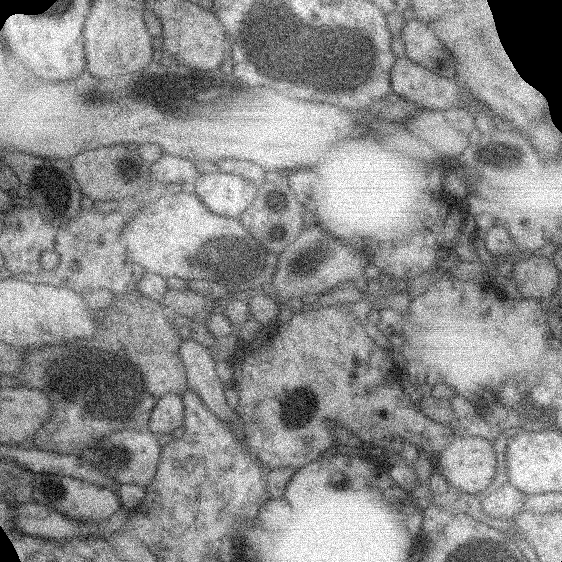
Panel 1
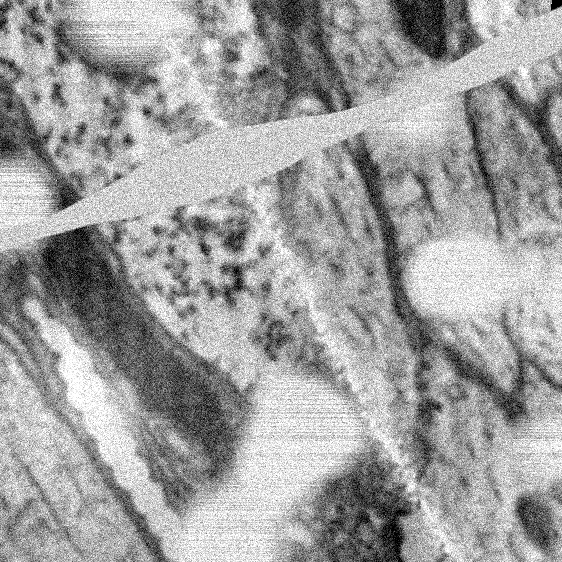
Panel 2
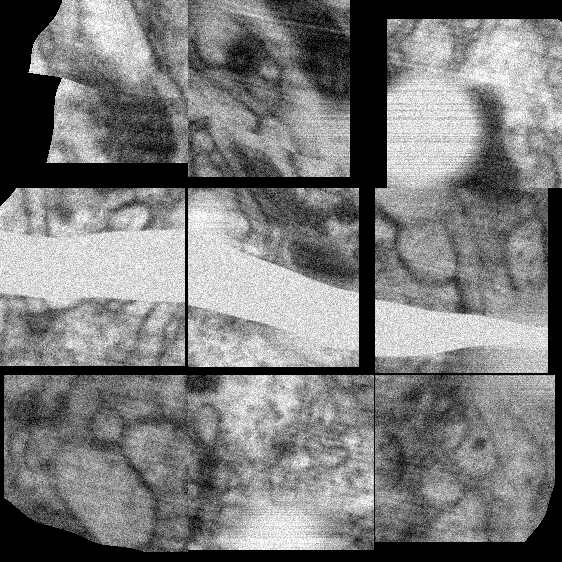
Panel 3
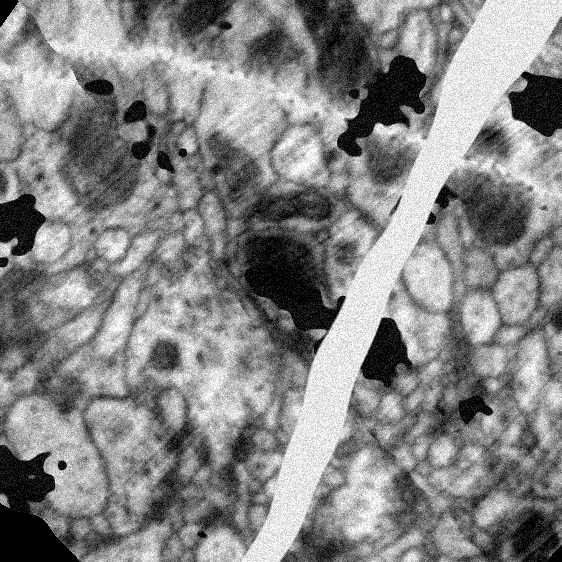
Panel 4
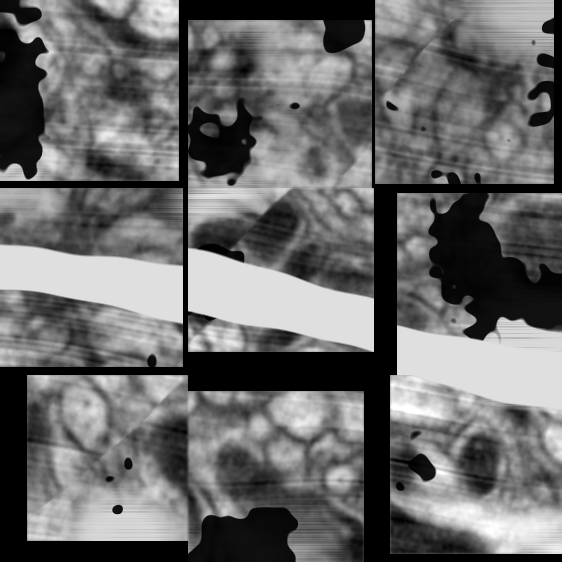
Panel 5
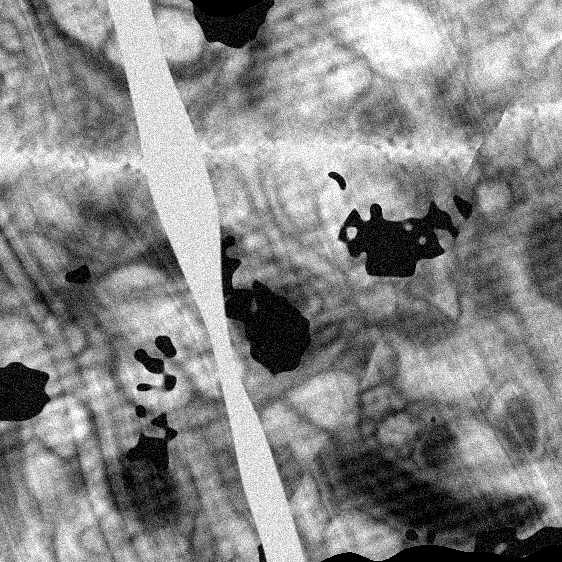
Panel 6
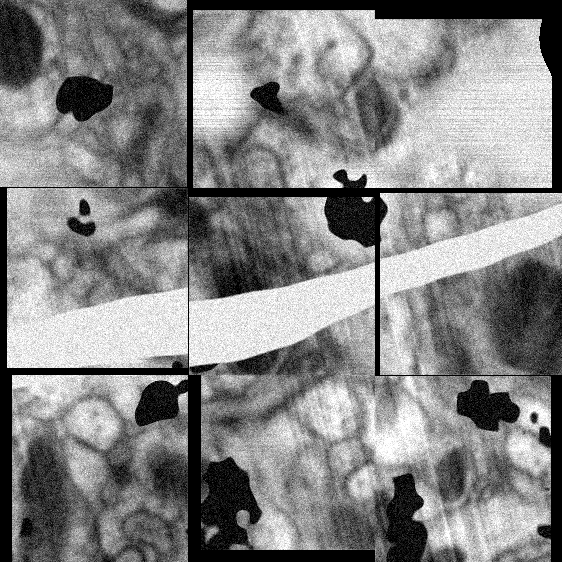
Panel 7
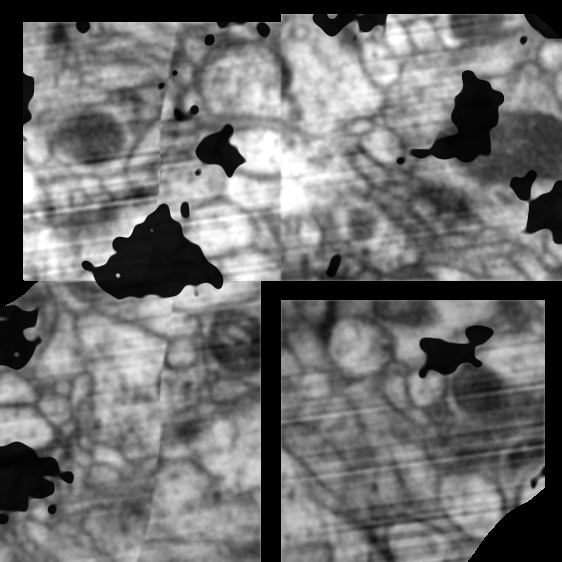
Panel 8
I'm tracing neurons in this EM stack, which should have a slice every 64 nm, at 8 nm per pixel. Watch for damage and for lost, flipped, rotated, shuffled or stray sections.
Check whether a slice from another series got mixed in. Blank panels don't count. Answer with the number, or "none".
2

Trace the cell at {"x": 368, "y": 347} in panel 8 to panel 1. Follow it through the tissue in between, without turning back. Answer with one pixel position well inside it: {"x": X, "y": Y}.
{"x": 221, "y": 194}

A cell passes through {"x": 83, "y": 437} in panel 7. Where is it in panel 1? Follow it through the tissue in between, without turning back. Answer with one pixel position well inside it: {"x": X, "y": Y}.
{"x": 414, "y": 85}

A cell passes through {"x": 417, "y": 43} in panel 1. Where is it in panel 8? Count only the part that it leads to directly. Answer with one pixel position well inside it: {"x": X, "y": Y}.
{"x": 260, "y": 275}

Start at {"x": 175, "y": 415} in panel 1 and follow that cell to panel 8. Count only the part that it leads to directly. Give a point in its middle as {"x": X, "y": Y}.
{"x": 385, "y": 147}

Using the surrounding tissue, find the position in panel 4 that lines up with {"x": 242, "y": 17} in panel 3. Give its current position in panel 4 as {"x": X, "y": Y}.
{"x": 274, "y": 17}

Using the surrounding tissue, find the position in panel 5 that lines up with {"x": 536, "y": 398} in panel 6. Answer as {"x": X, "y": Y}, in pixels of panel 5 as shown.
{"x": 502, "y": 435}

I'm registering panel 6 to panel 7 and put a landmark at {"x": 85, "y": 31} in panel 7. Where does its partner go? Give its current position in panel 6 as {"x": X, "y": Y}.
{"x": 46, "y": 78}

